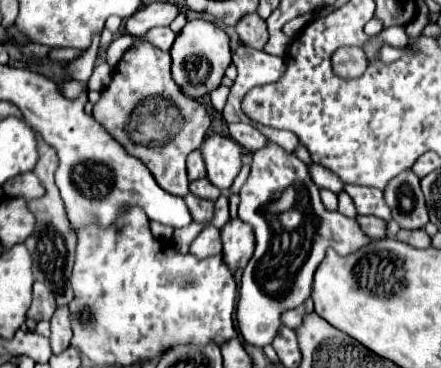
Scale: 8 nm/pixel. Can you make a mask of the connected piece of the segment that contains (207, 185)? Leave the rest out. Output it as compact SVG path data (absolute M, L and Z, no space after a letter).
M198 179L190 183L190 191L200 197L200 199L208 199L208 201L216 201L220 197L220 189L216 189L208 179Z

